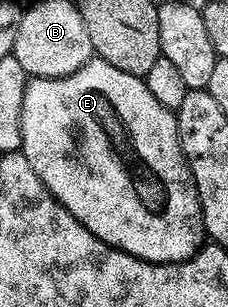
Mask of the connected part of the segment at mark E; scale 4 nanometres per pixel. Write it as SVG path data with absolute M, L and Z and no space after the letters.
M96 56L90 58L87 64L83 64L83 68L71 72L71 76L29 78L25 83L25 95L23 96L20 151L27 156L27 164L31 164L35 176L39 176L39 180L43 180L43 184L53 194L56 202L63 204L63 208L67 208L67 212L71 212L71 216L75 216L75 220L79 220L79 224L83 224L83 228L87 228L87 232L91 232L96 238L106 242L108 246L113 246L117 250L122 250L148 262L185 262L192 254L201 249L203 239L206 237L205 225L201 219L201 205L195 188L195 180L191 176L179 140L177 116L174 111L163 108L163 104L159 104L159 100L155 100L155 96L151 96L144 78L137 78L131 72L123 72L119 68L115 68L115 64L107 64L107 60Z

